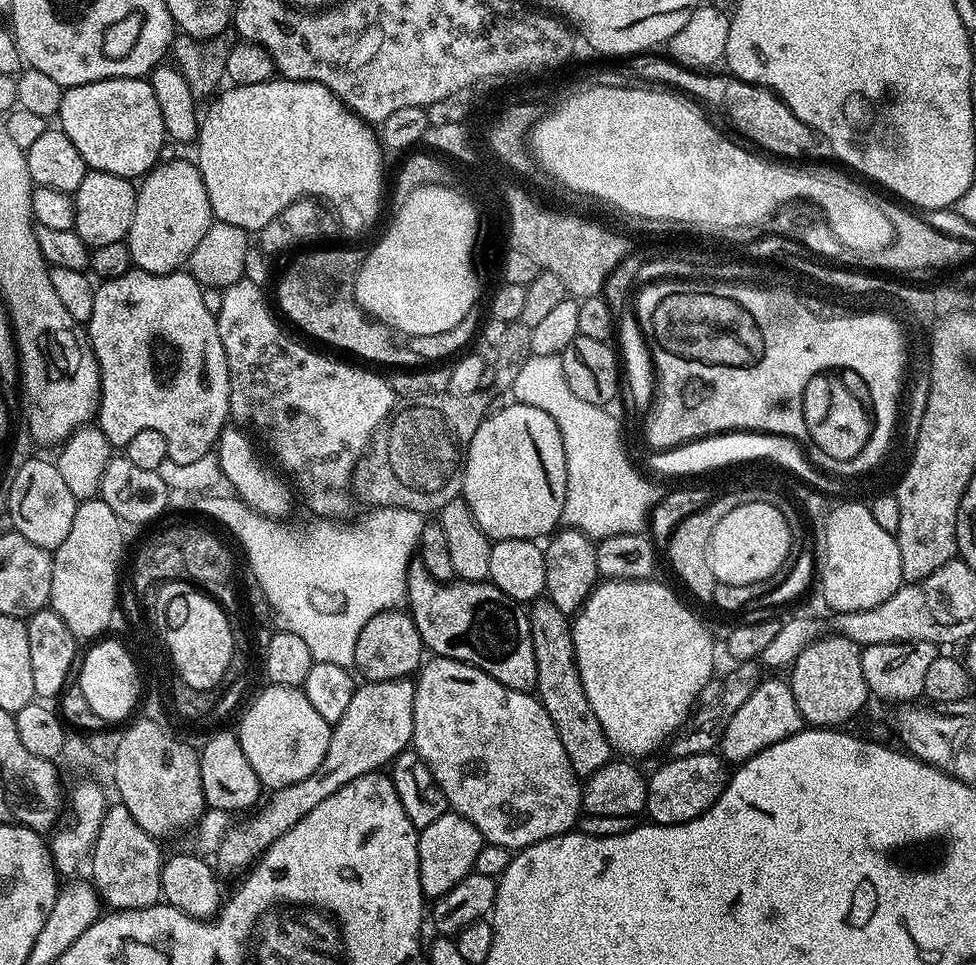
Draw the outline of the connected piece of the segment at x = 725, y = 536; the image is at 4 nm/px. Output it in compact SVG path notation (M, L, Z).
M747 502L745 505L735 507L730 514L726 514L726 518L722 518L722 522L718 522L712 541L708 543L708 561L717 584L732 583L734 586L746 586L762 582L774 575L786 560L788 550L790 550L790 526L786 526L786 518L782 518L782 512L769 503Z

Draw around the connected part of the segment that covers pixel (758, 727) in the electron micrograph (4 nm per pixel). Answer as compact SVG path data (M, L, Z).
M761 679L754 694L750 694L750 698L746 698L746 702L742 702L742 707L734 713L734 718L730 718L724 737L720 739L718 752L725 761L739 766L751 756L790 738L804 727L805 722L798 710L798 702L794 702L791 683L787 679Z

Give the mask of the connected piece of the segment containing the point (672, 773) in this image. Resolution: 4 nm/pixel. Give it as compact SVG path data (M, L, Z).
M716 752L668 758L653 776L647 777L647 819L653 824L681 824L698 818L714 806L728 784L729 775L729 765Z

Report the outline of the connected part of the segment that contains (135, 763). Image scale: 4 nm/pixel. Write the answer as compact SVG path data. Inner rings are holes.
M143 718L137 724L129 723L121 731L121 742L118 745L118 752L115 759L111 761L112 776L116 779L116 792L119 803L134 814L134 822L142 826L151 836L163 838L167 832L183 826L187 820L195 821L200 813L205 811L204 791L202 790L202 774L200 773L200 757L197 749L175 740L168 732L163 732L155 719Z

